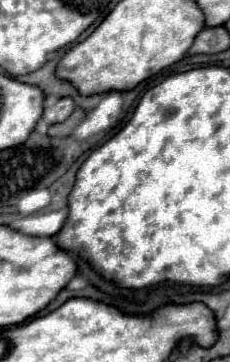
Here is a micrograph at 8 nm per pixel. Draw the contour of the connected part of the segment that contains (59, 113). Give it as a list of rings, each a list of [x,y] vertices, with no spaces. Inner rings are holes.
[[[62,97],[58,99],[52,107],[44,109],[44,119],[52,125],[52,123],[62,123],[70,117],[70,113],[74,111],[74,101],[72,97]]]

